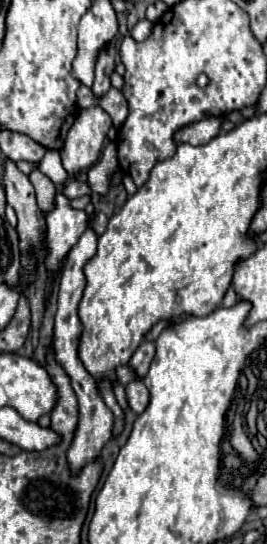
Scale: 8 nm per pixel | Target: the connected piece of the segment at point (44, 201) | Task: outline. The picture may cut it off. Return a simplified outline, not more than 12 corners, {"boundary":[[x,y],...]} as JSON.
{"boundary":[[34,168],[28,178],[36,190],[40,210],[54,210],[52,180]]}

